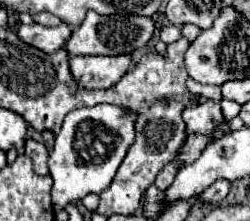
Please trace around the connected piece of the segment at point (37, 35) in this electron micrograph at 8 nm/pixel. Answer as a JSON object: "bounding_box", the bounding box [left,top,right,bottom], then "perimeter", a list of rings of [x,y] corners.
{"bounding_box":[18,22,72,54],"perimeter":[[[62,22],[58,26],[42,26],[42,24],[24,26],[22,24],[20,30],[18,30],[18,36],[26,44],[36,46],[36,48],[40,48],[46,54],[52,54],[52,52],[60,50],[66,44],[70,34],[72,34],[72,30],[70,30],[70,26],[66,22]]]}

